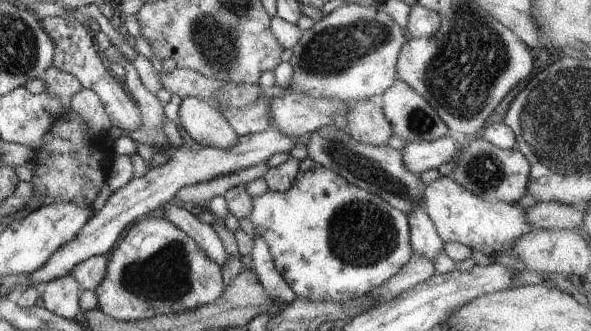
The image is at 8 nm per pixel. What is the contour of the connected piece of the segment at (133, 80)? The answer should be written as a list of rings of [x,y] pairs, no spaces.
[[[131,61],[124,69],[127,72],[123,81],[124,88],[137,102],[142,118],[141,128],[135,134],[127,136],[131,136],[134,141],[148,144],[154,150],[167,150],[170,142],[163,126],[164,120],[167,119],[163,113],[163,104],[155,93],[149,92],[143,86]]]

